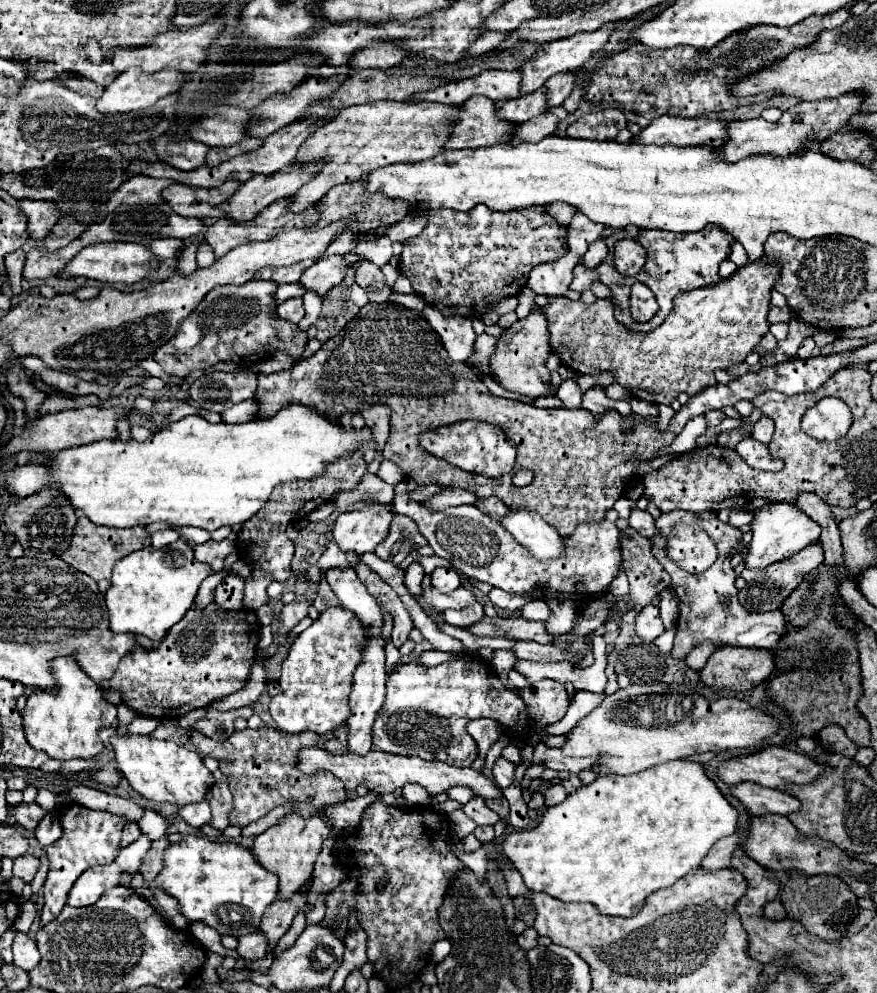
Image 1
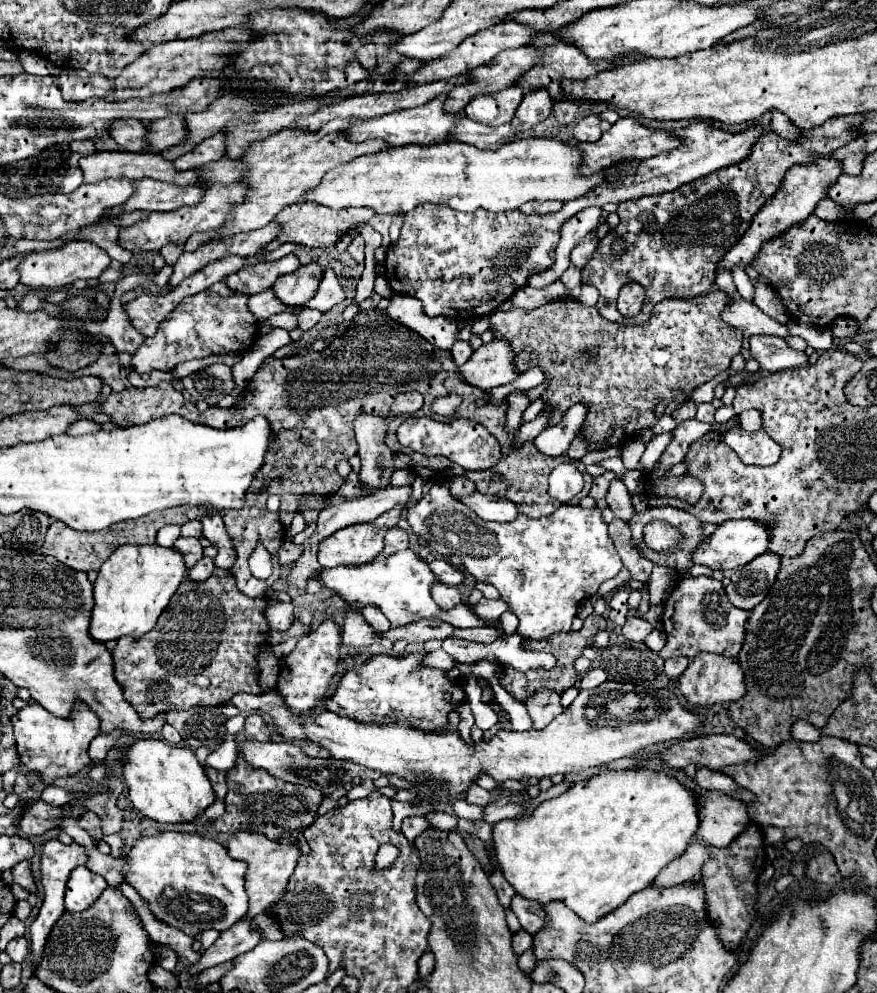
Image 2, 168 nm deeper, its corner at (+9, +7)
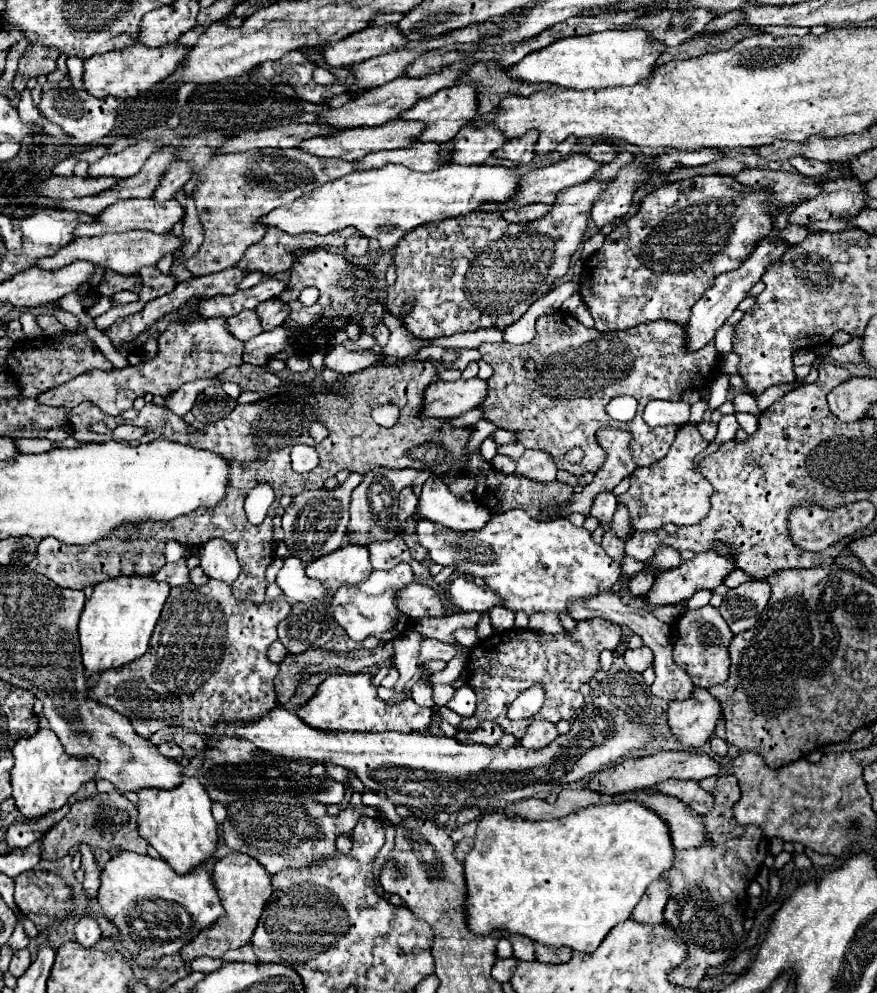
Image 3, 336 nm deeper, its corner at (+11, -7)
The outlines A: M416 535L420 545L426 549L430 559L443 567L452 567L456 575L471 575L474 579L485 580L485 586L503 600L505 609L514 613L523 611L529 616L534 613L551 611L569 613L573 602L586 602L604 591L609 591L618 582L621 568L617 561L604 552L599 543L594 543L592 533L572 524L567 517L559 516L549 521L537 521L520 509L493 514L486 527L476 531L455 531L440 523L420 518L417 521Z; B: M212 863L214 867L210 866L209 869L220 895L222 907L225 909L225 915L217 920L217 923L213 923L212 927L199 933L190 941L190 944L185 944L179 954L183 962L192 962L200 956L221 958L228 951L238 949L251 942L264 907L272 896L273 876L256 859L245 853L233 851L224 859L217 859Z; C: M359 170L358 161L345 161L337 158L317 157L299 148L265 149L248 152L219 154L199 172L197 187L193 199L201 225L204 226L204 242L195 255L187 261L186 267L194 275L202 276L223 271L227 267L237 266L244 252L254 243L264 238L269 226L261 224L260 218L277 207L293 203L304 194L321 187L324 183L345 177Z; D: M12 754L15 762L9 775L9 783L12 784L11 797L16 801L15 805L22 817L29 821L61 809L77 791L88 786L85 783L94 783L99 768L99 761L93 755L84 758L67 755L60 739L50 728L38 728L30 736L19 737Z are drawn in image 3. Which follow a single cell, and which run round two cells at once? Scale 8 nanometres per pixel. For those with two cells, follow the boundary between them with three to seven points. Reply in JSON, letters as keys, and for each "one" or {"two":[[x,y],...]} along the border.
{"A":"one","B":"one","C":"one","D":"one"}

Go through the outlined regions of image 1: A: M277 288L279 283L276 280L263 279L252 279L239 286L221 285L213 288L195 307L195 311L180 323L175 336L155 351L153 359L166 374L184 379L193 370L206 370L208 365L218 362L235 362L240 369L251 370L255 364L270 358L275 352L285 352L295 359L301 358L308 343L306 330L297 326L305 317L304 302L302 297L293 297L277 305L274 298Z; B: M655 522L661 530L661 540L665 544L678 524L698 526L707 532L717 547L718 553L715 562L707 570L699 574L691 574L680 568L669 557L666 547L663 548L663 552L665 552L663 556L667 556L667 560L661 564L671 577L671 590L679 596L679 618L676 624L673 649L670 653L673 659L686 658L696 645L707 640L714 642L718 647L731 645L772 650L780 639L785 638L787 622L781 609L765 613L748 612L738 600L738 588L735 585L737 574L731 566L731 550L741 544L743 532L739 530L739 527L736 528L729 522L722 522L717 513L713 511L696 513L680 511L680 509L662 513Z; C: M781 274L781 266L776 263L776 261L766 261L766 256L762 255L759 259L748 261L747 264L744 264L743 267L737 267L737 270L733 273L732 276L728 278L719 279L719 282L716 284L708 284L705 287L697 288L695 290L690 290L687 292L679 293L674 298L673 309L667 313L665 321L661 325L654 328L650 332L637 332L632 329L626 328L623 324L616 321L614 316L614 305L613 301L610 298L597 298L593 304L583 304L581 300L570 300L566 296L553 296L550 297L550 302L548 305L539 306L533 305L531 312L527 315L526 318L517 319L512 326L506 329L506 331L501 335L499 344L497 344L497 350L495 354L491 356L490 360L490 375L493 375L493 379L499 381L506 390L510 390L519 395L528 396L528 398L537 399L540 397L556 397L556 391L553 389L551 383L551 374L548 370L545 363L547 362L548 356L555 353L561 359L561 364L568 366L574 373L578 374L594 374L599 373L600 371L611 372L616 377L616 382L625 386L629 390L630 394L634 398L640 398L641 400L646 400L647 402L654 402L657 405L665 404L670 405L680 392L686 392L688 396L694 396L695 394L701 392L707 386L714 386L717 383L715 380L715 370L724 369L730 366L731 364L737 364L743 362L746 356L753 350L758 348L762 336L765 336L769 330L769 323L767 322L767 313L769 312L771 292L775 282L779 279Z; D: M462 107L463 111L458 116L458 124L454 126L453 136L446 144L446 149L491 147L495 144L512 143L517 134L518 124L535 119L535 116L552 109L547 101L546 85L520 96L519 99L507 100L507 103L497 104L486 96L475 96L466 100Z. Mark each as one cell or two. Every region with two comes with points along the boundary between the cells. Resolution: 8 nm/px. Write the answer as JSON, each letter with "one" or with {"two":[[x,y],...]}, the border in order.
{"A":{"two":[[278,305],[274,311],[284,319],[296,323]]},"B":"one","C":{"two":[[543,307],[542,312],[547,320],[546,328],[552,351]]},"D":{"two":[[497,104],[497,112],[503,118],[512,120],[517,125]]}}

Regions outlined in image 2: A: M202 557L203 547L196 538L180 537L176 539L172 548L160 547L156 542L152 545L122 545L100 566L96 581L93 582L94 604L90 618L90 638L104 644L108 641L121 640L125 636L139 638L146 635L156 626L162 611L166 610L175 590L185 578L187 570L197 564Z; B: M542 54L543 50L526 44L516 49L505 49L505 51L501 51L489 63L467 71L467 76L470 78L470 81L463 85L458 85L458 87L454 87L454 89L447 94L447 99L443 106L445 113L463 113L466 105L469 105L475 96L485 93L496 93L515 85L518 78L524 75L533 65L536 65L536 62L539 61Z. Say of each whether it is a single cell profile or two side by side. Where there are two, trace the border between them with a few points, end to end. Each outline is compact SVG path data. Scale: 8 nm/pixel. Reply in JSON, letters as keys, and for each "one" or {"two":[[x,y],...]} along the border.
{"A":{"two":[[172,548],[182,556],[183,563],[187,569]]},"B":"one"}

